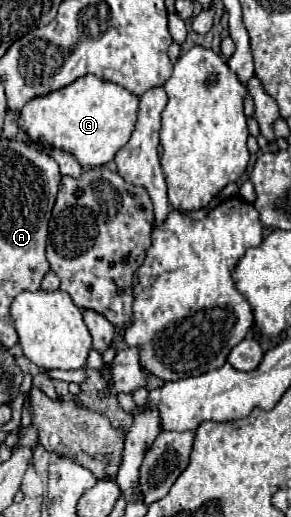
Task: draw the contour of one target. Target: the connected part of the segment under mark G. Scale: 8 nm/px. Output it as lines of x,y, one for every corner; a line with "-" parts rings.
85,75
63,89
33,97
19,111
17,125
37,147
71,153
79,165
87,169
113,161
115,153
131,137
137,121
137,109
139,99
121,85
107,83
95,75

